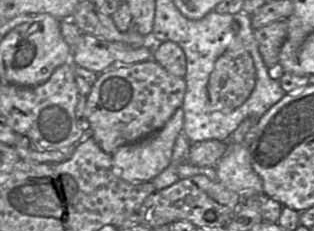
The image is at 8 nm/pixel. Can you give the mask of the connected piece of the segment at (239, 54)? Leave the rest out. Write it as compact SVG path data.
M227 49L215 62L208 81L212 110L230 113L241 106L256 85L256 68L244 49Z

